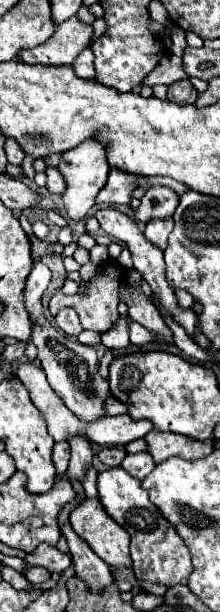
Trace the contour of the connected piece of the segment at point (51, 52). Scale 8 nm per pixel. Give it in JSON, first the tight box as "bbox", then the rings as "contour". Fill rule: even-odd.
{"bbox":[17,16,93,66],"contour":[[[77,16],[65,20],[57,26],[53,36],[39,44],[37,48],[25,48],[17,58],[25,64],[43,64],[43,66],[69,66],[83,48],[89,46],[93,28],[79,22]]]}

